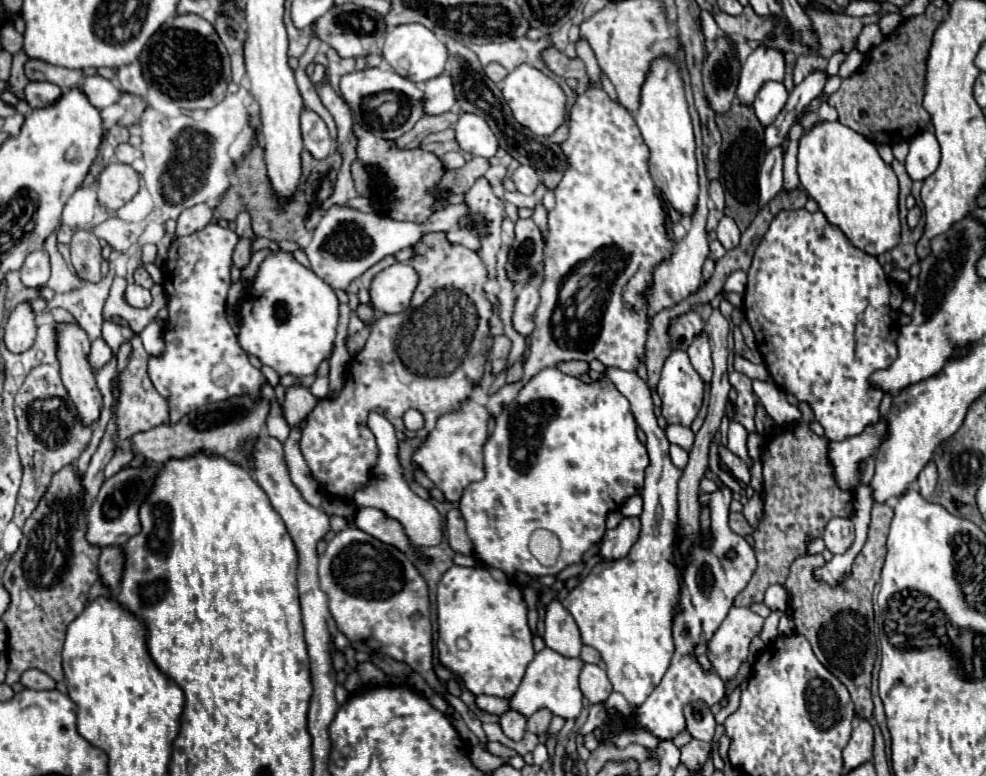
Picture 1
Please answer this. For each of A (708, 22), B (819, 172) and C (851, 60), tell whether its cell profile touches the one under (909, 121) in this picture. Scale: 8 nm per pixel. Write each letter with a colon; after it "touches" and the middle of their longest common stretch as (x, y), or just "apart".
A: apart
B: touches (857, 132)
C: touches (856, 68)

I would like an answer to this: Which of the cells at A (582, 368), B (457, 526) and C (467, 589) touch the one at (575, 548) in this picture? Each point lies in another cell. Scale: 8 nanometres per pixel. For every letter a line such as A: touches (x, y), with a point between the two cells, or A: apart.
A: touches (567, 374)
B: touches (466, 530)
C: touches (499, 570)

